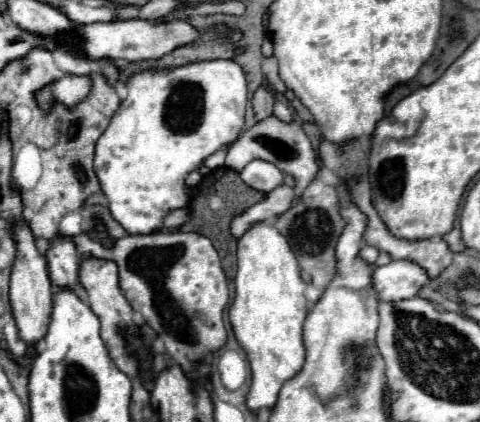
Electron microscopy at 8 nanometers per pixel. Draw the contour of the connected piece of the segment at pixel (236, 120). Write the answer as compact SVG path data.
M216 59L188 63L174 69L144 69L130 75L126 81L128 97L120 103L114 113L106 133L98 139L94 155L94 171L100 179L102 191L110 201L110 213L114 219L130 233L150 233L162 229L162 217L174 209L188 205L188 195L184 193L184 179L190 171L198 169L200 163L222 147L230 147L244 127L246 111L246 79L240 71L242 87L236 87L236 77L232 69L234 61Z

